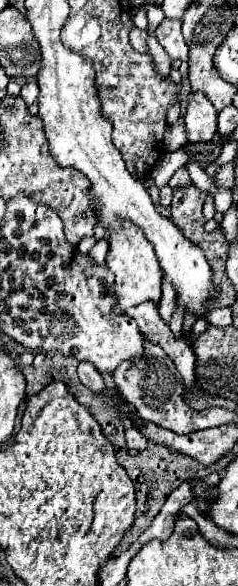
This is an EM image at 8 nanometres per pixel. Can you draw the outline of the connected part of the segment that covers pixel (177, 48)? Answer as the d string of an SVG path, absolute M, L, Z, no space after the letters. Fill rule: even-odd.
M165 18L157 30L155 30L157 42L165 48L165 52L171 56L171 60L181 60L179 71L182 78L188 75L188 46L183 42L181 34L181 22L179 20L169 20Z

